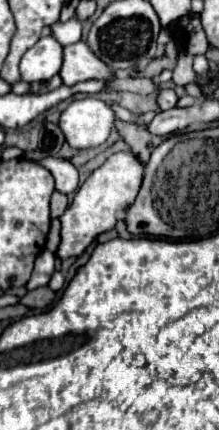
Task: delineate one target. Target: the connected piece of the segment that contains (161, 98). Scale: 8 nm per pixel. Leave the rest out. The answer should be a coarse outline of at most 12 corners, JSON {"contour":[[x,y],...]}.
{"contour":[[156,85],[156,101],[162,111],[176,105],[176,93]]}

